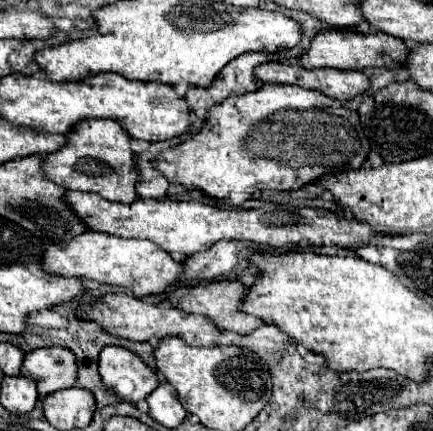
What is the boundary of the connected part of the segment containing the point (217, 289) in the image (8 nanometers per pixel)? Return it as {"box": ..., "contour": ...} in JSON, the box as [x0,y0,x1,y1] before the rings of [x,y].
{"box":[167,282,263,334],"contour":[[[211,282],[211,284],[197,284],[197,286],[179,286],[167,294],[167,302],[187,314],[203,314],[207,316],[219,330],[231,330],[237,334],[251,334],[255,328],[263,326],[263,320],[239,312],[241,300],[249,288],[239,282]]]}

